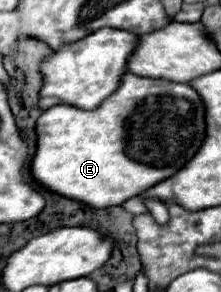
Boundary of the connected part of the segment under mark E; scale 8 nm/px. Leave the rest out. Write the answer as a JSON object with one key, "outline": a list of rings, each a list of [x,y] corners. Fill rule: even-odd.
{"outline":[[[127,72],[121,78],[119,90],[95,110],[81,110],[71,104],[57,104],[45,110],[37,122],[37,136],[33,176],[43,186],[89,206],[115,206],[167,180],[197,154],[205,140],[205,106],[201,96],[189,84],[141,78]]]}

